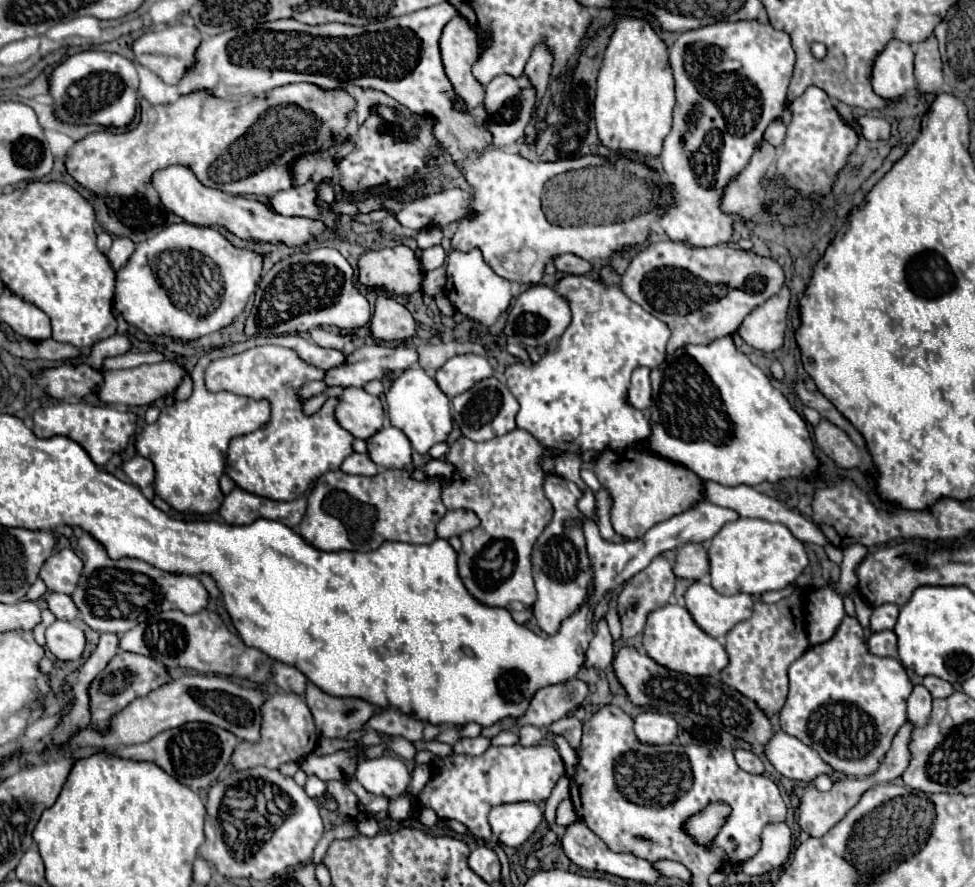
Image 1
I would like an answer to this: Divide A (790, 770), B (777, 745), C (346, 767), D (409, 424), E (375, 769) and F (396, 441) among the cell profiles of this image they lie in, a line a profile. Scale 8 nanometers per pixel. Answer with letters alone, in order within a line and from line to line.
A B
C
D
E
F

